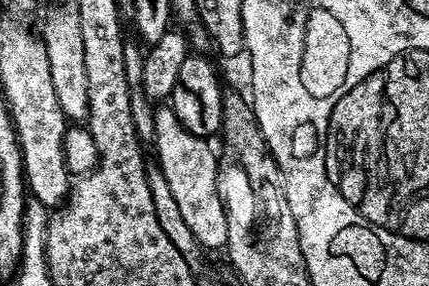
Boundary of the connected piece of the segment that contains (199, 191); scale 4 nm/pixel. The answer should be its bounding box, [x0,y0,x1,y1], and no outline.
[153,105,227,251]

